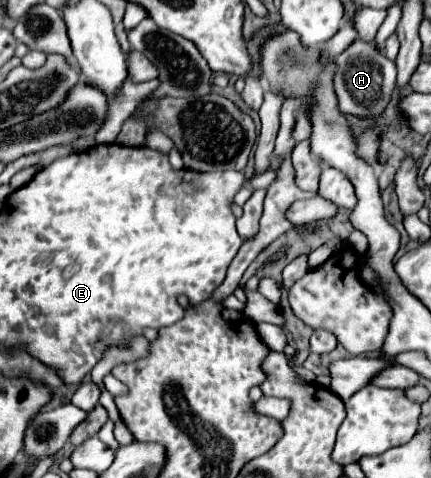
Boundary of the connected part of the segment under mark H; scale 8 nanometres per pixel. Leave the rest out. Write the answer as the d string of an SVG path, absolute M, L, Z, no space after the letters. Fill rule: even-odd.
M356 39L352 45L348 45L348 49L344 49L334 63L336 71L332 81L340 111L360 117L380 115L390 103L390 95L396 87L396 65L390 59L386 59L374 43L362 39Z

